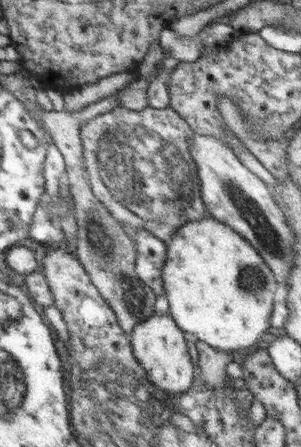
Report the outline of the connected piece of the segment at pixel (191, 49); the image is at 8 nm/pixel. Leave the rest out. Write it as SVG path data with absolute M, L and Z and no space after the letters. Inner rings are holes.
M164 28L158 41L162 44L162 49L179 63L192 63L198 61L202 56L201 50L204 43L199 37L199 33L195 36L181 36L175 34L170 28Z

